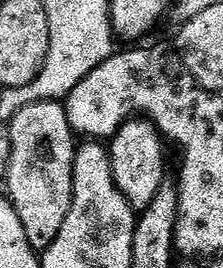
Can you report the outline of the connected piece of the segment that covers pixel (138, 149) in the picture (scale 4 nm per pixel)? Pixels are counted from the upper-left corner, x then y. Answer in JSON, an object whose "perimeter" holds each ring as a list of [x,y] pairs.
{"perimeter":[[[145,117],[129,119],[112,137],[108,150],[114,169],[114,180],[127,201],[134,207],[135,212],[146,211],[148,205],[152,205],[152,201],[156,201],[156,193],[160,193],[160,189],[167,186],[165,149],[167,150],[162,134]]]}

